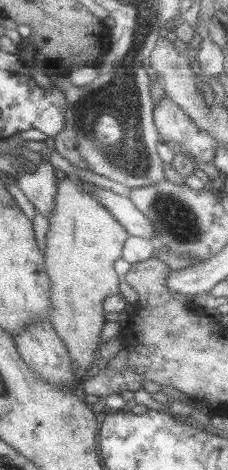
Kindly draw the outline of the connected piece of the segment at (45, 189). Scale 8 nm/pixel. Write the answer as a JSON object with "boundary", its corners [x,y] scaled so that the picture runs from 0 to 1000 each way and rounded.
{"boundary":[[[189,328],[184,345],[149,370],[101,368],[79,379],[79,396],[123,417],[127,426],[162,440],[189,460],[228,468],[246,428],[263,409],[259,366],[246,353],[219,345],[206,330]]]}

